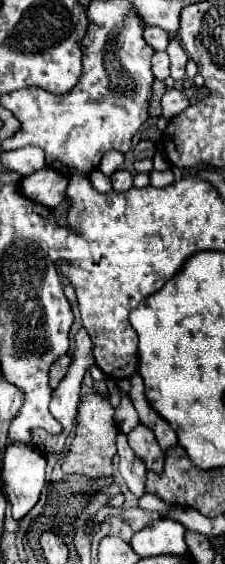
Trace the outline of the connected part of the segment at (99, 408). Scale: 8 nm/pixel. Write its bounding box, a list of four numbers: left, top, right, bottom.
[62,394,116,478]

